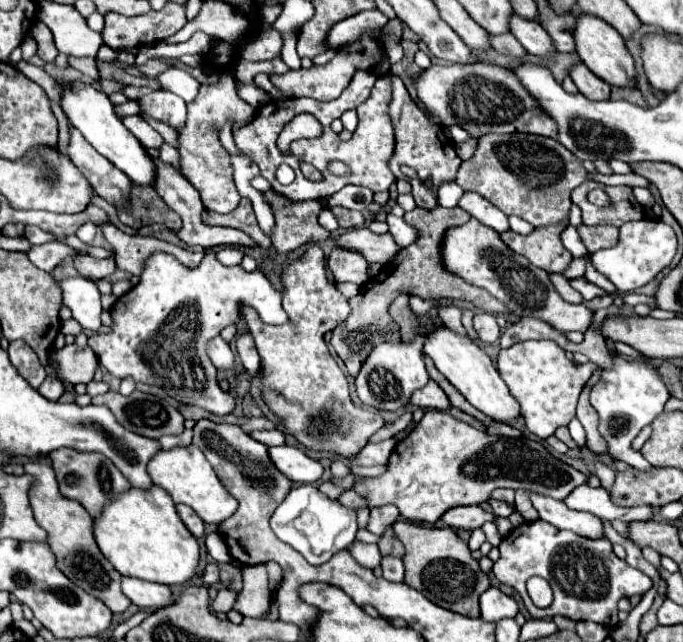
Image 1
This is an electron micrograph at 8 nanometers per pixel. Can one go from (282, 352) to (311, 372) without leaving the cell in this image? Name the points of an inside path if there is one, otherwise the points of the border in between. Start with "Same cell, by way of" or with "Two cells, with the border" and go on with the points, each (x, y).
Same cell, by way of (293, 367)

